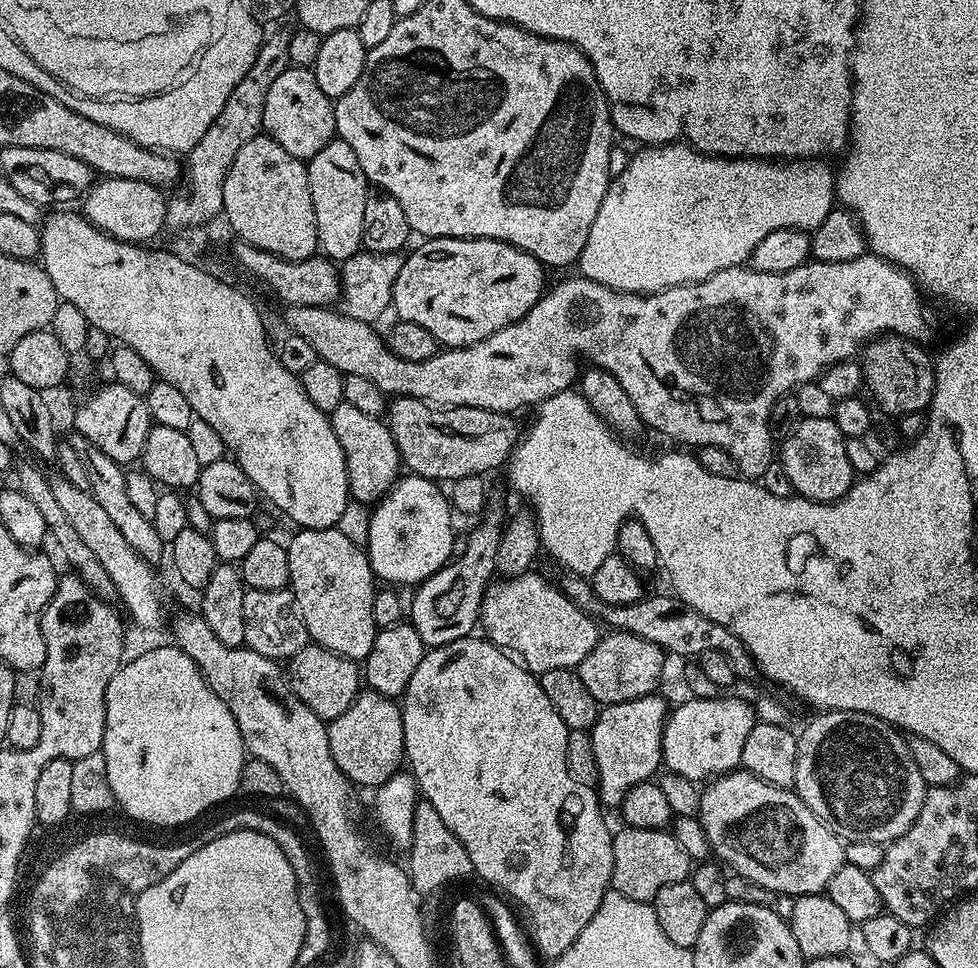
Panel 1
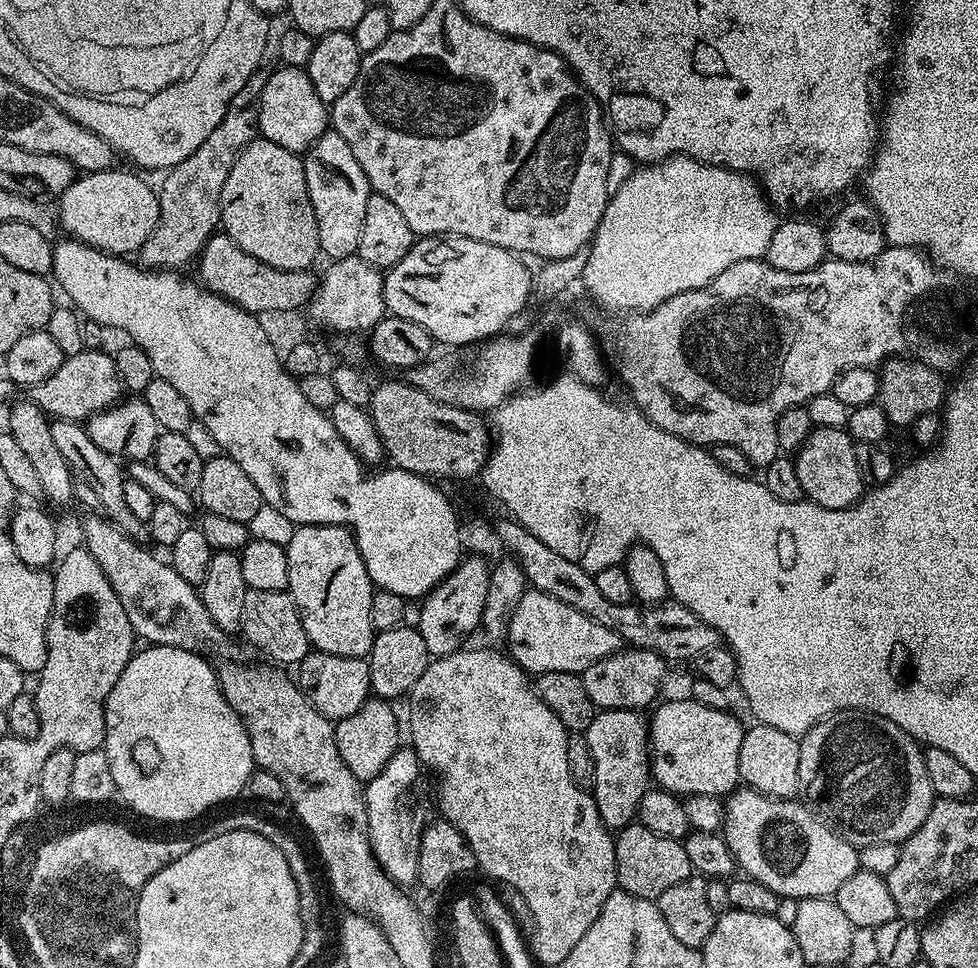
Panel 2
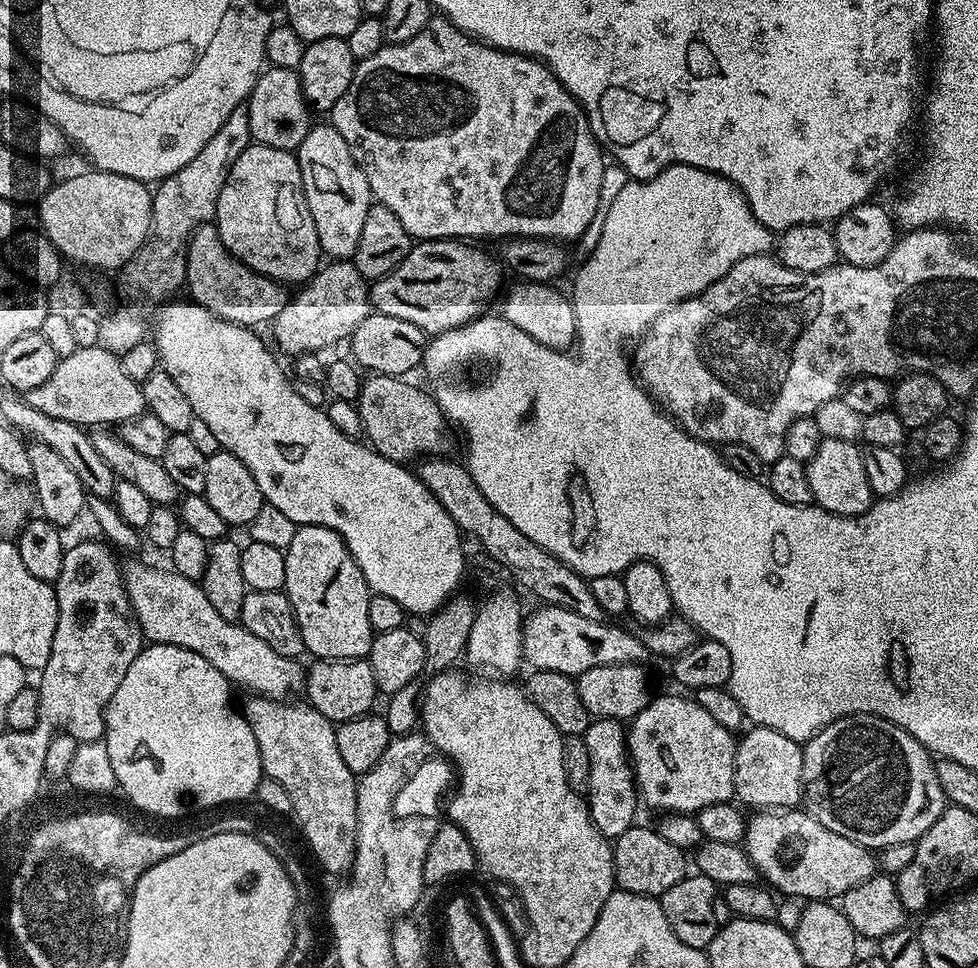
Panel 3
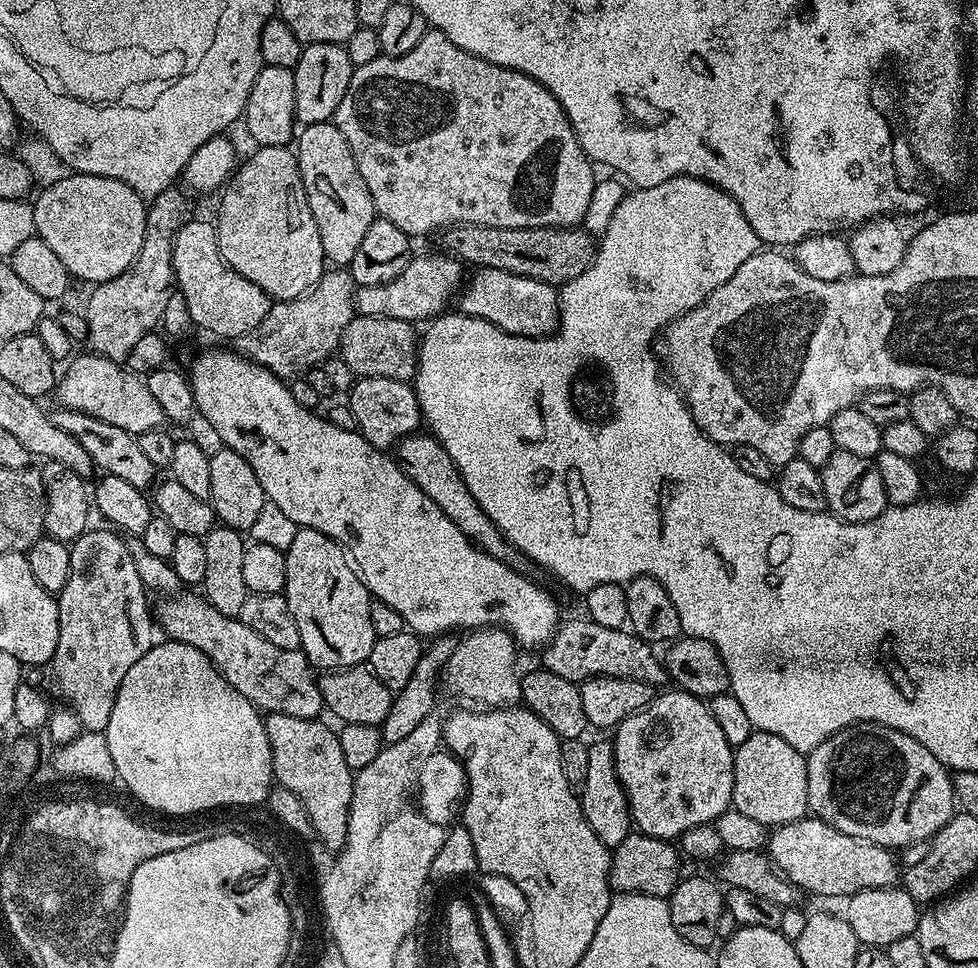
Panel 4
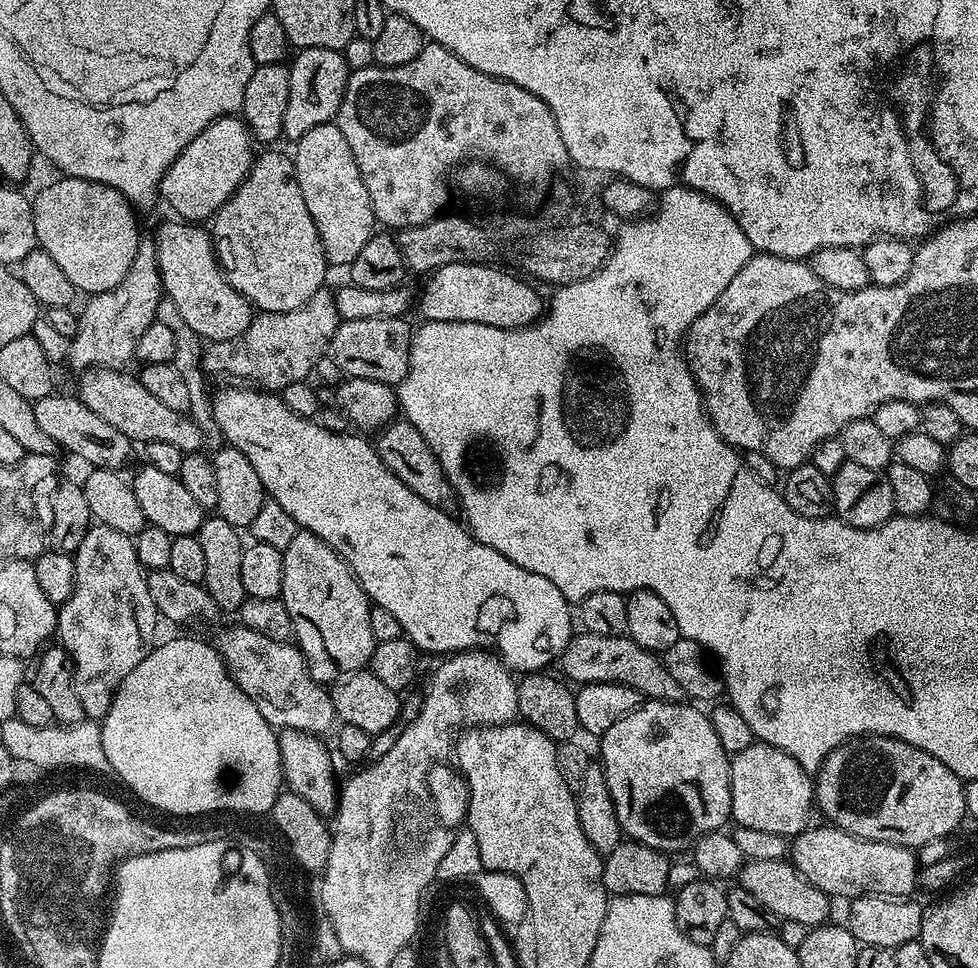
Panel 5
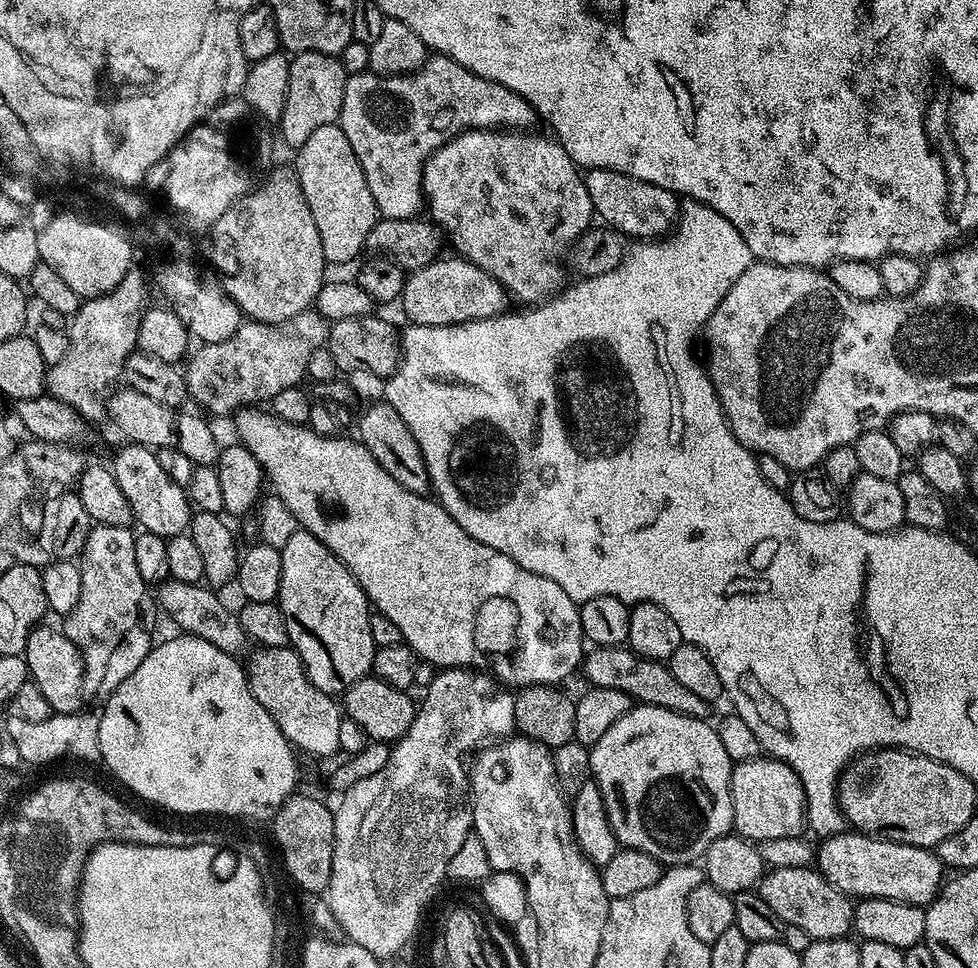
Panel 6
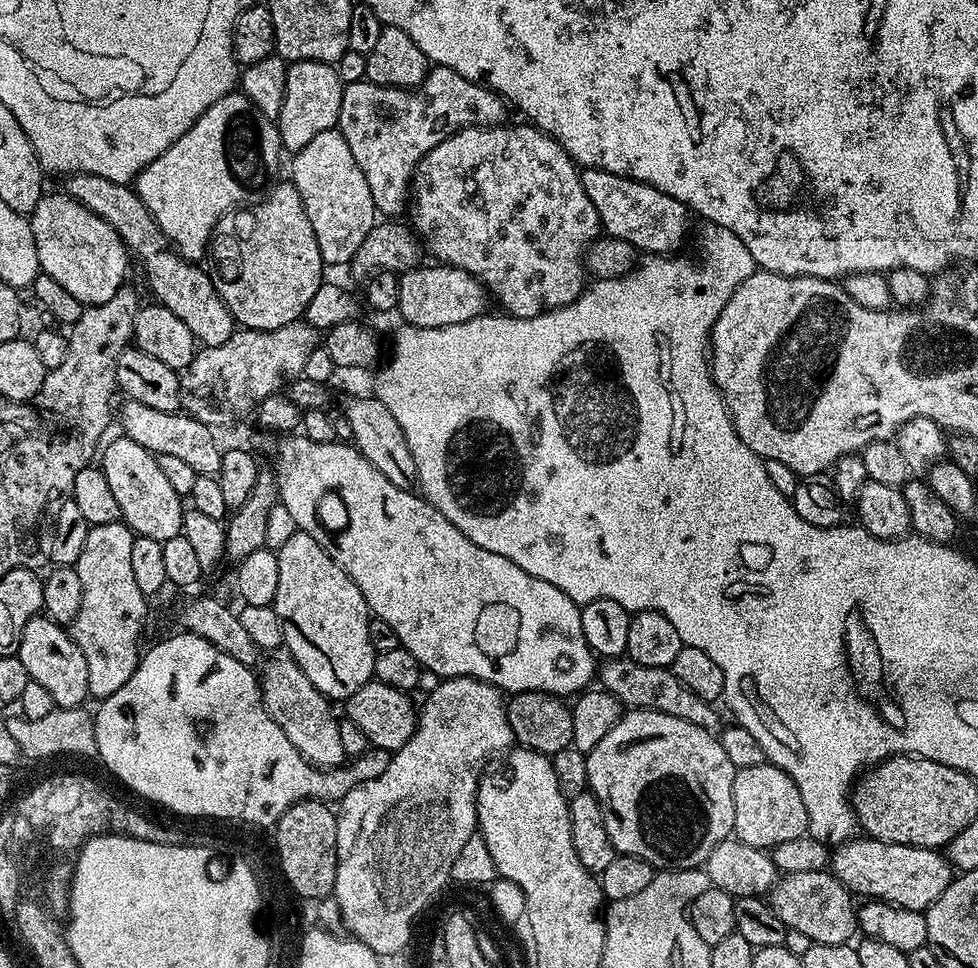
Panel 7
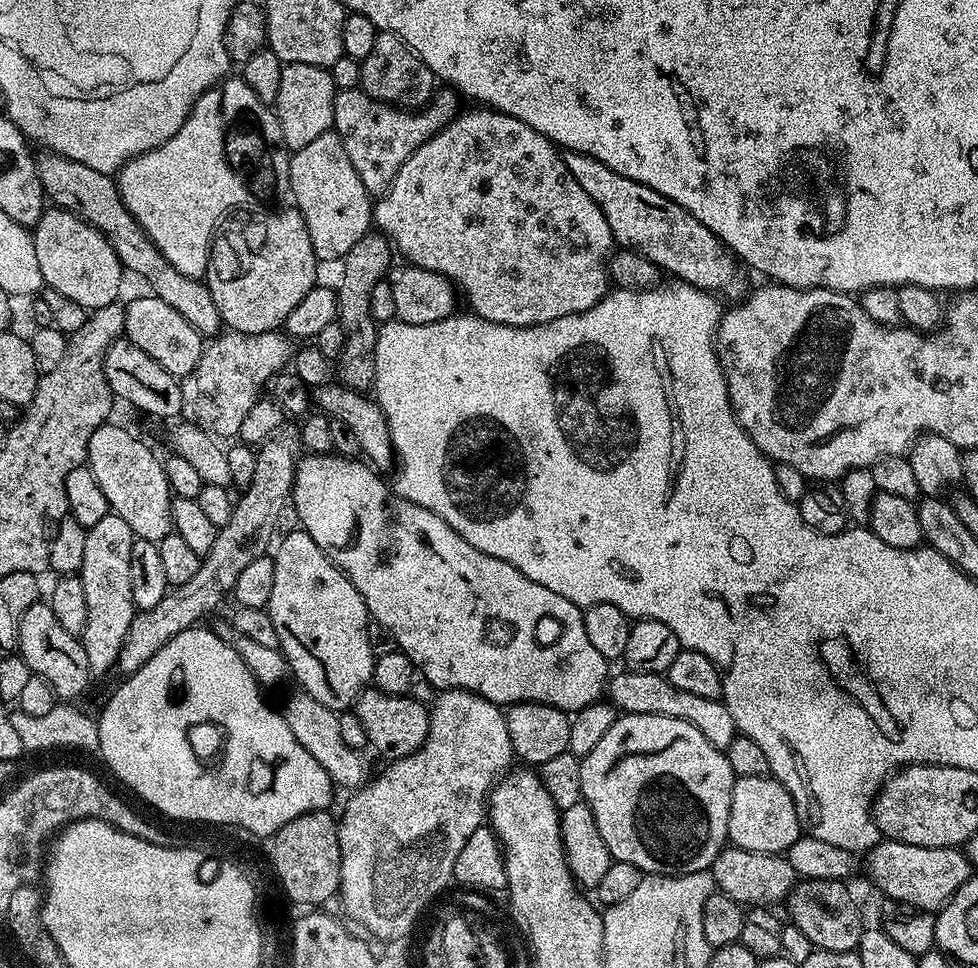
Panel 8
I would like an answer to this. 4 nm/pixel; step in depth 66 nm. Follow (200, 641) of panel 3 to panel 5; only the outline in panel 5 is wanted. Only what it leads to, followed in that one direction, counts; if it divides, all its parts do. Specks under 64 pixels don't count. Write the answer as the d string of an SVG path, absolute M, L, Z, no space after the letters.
M243 626L228 628L220 636L218 651L224 660L228 673L232 675L232 680L248 697L258 710L262 710L262 718L277 730L293 728L313 734L324 734L324 731L337 723L338 717L332 705L331 691L325 685L319 684L308 672L308 667L304 661L304 656L295 643L274 642L274 638L266 638L266 634L258 634L254 630Z

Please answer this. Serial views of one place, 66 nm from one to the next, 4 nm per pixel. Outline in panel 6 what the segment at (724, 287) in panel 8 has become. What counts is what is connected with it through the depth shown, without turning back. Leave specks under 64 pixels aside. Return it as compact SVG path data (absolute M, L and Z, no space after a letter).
M593 168L584 176L584 185L590 194L592 211L600 216L607 227L616 229L625 238L648 242L663 237L673 231L678 219L678 197L676 193L650 182L642 182L633 176L627 176L614 170Z

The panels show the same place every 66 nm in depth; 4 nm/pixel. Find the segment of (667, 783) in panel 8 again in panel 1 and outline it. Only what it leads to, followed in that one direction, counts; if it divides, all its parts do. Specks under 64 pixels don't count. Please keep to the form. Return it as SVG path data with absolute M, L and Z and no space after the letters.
M718 694L714 698L688 698L685 704L671 709L662 734L663 767L673 776L693 782L711 781L741 767L742 746L758 722L756 709L751 703L732 694Z

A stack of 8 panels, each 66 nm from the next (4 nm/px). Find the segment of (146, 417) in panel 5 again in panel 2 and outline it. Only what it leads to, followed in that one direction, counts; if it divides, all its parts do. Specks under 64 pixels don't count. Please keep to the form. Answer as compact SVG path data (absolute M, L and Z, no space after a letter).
M84 349L76 355L65 357L58 370L46 380L28 390L28 398L43 411L61 420L82 422L94 413L110 408L124 392L117 376L115 359L104 350Z

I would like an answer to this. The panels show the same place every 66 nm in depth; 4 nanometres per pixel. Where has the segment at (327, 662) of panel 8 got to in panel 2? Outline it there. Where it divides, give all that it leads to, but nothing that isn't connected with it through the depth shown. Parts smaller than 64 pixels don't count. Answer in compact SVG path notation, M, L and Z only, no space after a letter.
M302 524L295 529L287 546L290 562L288 592L294 598L308 643L317 652L335 656L367 657L372 649L374 629L370 622L370 598L374 585L366 570L366 562L356 545L356 538L347 527L338 524Z

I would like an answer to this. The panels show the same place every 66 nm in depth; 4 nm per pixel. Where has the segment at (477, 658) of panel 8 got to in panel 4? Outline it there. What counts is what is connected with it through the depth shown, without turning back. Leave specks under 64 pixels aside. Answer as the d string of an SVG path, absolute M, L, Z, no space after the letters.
M239 351L237 352L204 352L193 362L192 369L187 369L186 375L192 384L197 413L206 418L218 430L224 447L234 449L238 454L242 454L242 458L246 458L246 462L250 462L254 474L258 474L258 482L262 482L262 490L268 502L278 506L299 527L318 530L329 536L335 544L339 544L348 553L349 560L352 561L356 571L360 573L360 578L368 587L369 593L375 599L386 602L386 606L398 610L398 614L402 614L405 625L417 636L435 638L456 630L452 628L471 630L495 626L511 632L513 640L521 649L532 648L535 644L547 645L556 629L560 627L562 615L560 616L560 608L556 605L555 598L546 589L539 588L534 581L528 580L532 578L529 578L525 573L516 572L498 558L494 558L490 554L486 554L481 548L475 547L472 541L466 538L466 534L462 534L462 530L458 530L458 526L454 526L454 522L450 522L450 518L446 518L446 514L442 514L442 510L438 510L438 506L434 506L434 502L430 502L430 498L426 498L426 494L422 494L422 490L418 490L414 486L412 479L400 469L400 465L387 451L375 448L370 442L366 442L366 438L359 432L334 426L327 418L317 414L313 409L302 407L294 398L291 387L281 377L274 375L273 372L266 370L251 359L245 358Z

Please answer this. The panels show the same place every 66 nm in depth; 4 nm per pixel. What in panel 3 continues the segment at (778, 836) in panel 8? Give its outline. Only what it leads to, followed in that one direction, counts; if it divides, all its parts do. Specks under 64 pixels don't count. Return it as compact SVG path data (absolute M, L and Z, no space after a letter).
M759 726L749 727L739 737L736 745L736 757L734 758L735 799L741 805L749 804L752 810L795 809L801 803L804 795L803 757L804 750L801 741L786 738L786 734L782 734L778 730Z

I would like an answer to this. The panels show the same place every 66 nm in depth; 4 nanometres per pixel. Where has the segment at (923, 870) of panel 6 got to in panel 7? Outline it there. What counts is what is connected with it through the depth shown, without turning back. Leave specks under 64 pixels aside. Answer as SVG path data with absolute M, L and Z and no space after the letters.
M853 838L835 845L830 852L830 871L849 892L860 898L875 898L906 910L924 912L950 886L954 869L947 855L934 848L891 844L871 838Z

